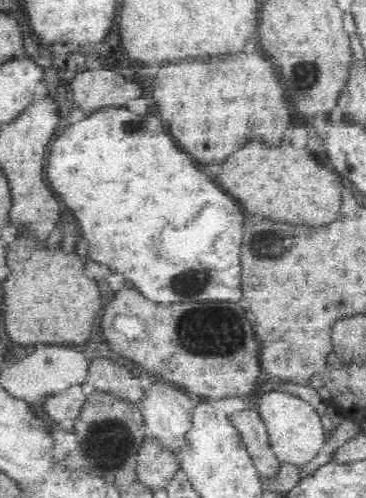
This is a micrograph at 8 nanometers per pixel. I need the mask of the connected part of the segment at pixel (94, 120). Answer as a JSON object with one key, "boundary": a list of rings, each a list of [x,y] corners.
{"boundary":[[[110,106],[98,108],[93,114],[89,114],[83,120],[65,127],[61,133],[50,143],[48,150],[47,178],[51,189],[58,197],[72,209],[74,217],[78,219],[84,239],[90,243],[88,253],[92,261],[98,261],[106,267],[110,267],[116,273],[124,273],[126,279],[130,279],[144,295],[146,299],[158,303],[192,303],[192,301],[240,301],[242,299],[242,281],[240,281],[240,247],[242,247],[242,225],[244,225],[244,213],[242,207],[224,191],[218,189],[216,183],[208,179],[200,169],[196,169],[196,163],[192,156],[184,152],[175,139],[168,132],[166,126],[158,117],[150,115],[138,115],[126,107]]]}

